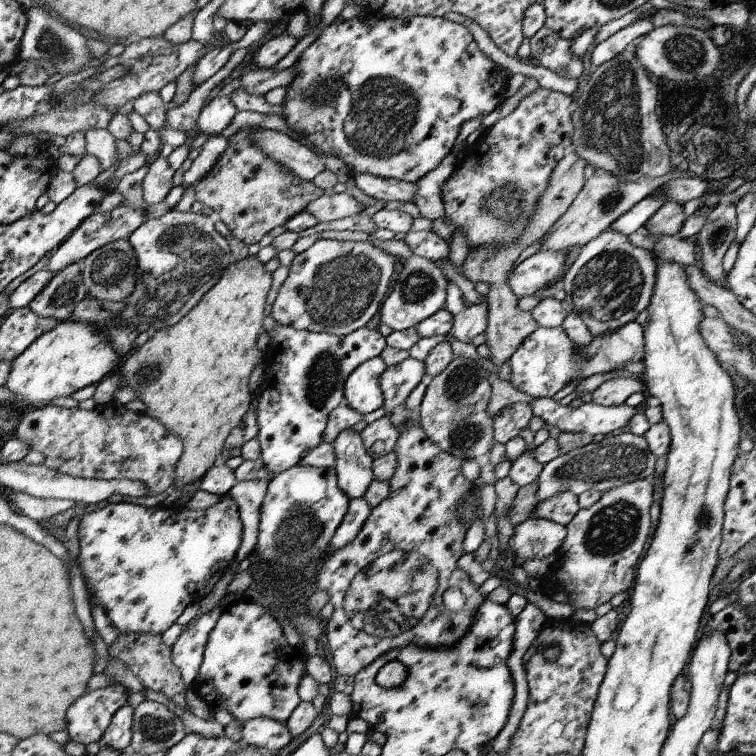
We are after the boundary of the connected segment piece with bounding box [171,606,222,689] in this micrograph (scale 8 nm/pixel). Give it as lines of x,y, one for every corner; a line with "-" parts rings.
220,606
214,607
200,618
192,620
171,646
171,657
179,668
183,684
187,689
191,688
192,681
198,674
205,646
209,639
209,632
216,626
217,618
221,612

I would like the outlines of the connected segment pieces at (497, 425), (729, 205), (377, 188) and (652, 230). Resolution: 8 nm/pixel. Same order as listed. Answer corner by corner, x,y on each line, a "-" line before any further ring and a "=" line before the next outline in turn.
516,403
506,406
493,416
493,440
506,444
514,437
518,437
523,428
528,427
533,417
528,403
=
736,191
720,196
719,203
710,210
695,243
700,245
702,271
722,288
728,288
722,267
724,253
735,240
737,233
=
364,173
354,175
356,186
364,194
376,198
376,200
400,200
400,202
413,202
417,188
414,183
385,179
=
666,201
650,218
645,222
642,231
645,234
655,236
669,234
674,235
680,232
685,220
688,217
683,212
683,205

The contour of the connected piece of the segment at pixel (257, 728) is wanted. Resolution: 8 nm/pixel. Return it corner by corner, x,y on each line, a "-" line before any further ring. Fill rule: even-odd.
258,717
243,724
242,743
275,751
290,744
293,739
287,723
268,717

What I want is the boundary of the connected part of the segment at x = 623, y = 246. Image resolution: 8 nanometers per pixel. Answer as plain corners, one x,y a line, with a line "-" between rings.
606,230
582,247
579,258
565,272
561,282
566,292
563,304
568,311
581,315
594,337
613,331
635,321
638,313
649,306
656,271
653,251
634,246
627,235

